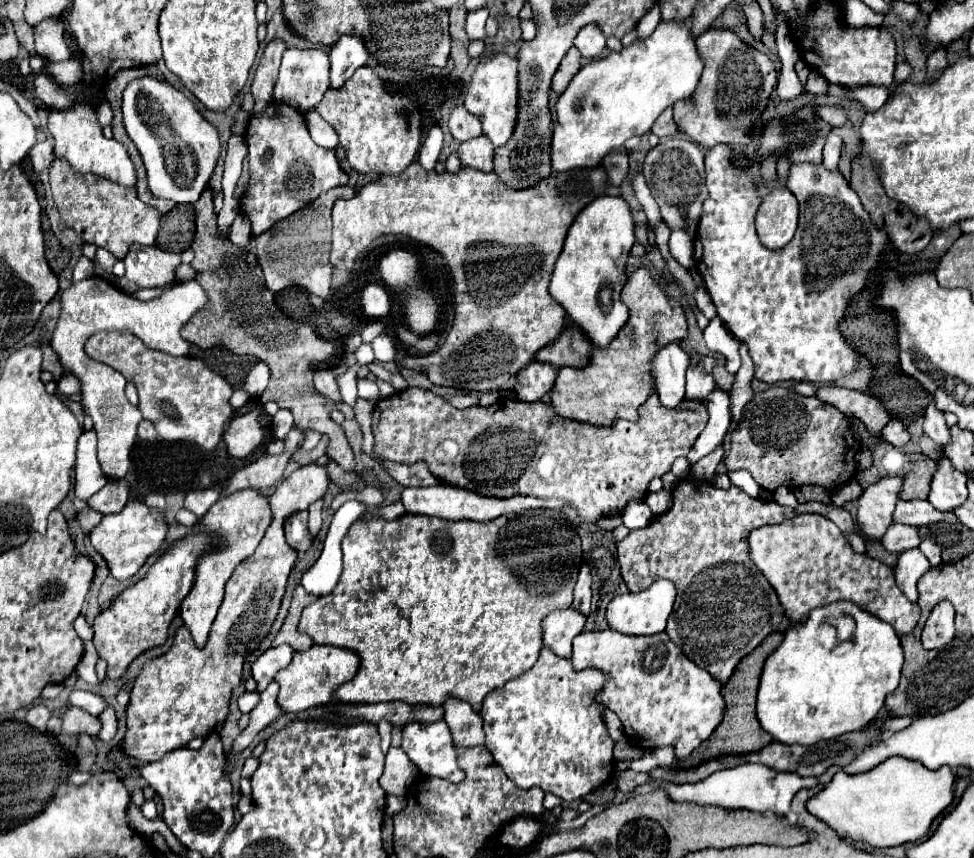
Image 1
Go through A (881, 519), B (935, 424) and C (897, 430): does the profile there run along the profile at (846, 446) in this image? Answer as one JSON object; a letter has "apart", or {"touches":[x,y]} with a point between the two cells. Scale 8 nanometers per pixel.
{"A":"apart","B":"apart","C":"apart"}

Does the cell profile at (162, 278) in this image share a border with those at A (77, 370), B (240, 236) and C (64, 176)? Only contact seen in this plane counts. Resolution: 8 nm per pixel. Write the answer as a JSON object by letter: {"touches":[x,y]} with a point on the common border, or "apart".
{"A":{"touches":[122,290]},"B":"apart","C":{"touches":[138,247]}}

